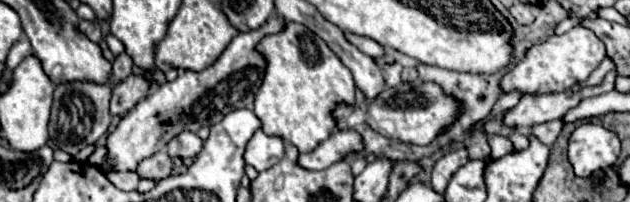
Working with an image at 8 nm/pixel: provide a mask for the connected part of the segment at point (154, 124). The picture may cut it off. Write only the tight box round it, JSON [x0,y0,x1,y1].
[107,18,283,170]

